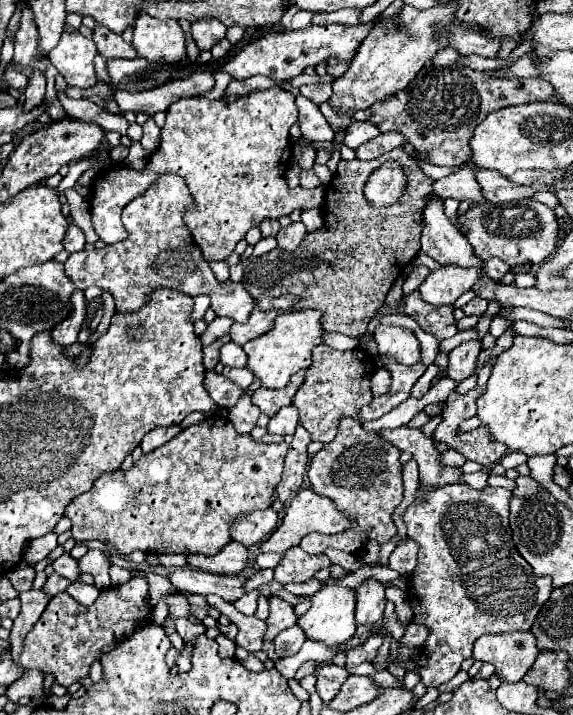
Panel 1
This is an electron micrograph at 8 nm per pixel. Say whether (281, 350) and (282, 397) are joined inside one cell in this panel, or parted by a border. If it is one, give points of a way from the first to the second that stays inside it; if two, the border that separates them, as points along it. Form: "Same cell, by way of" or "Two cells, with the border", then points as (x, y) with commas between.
Two cells, with the border (263, 388), (284, 388), (293, 374), (296, 374), (301, 370), (305, 370)

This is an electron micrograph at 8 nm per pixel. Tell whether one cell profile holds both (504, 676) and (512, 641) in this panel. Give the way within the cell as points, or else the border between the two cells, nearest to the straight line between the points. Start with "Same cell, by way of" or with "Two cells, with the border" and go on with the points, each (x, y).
Same cell, by way of (508, 659)

